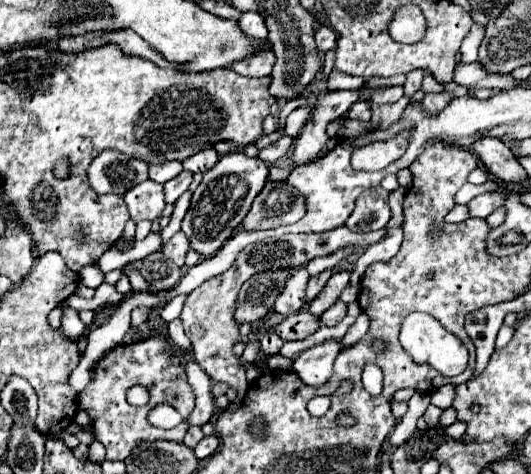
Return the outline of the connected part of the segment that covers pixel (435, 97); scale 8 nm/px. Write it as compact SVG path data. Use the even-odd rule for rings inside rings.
M442 92L442 94L426 94L424 100L420 102L420 108L428 116L434 116L434 114L440 114L450 100L452 100L452 96L448 92Z

